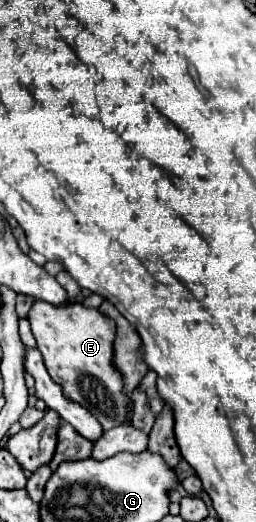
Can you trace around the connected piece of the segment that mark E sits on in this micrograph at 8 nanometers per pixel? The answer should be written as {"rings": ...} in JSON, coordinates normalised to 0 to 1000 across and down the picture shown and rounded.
{"rings":[[[137,579],[113,602],[145,667],[191,709],[191,720],[246,743],[246,755],[340,782],[402,824],[473,816],[504,801],[504,759],[480,755],[480,724],[434,701],[434,655],[449,651],[449,617],[371,590],[316,582],[199,586]]]}

